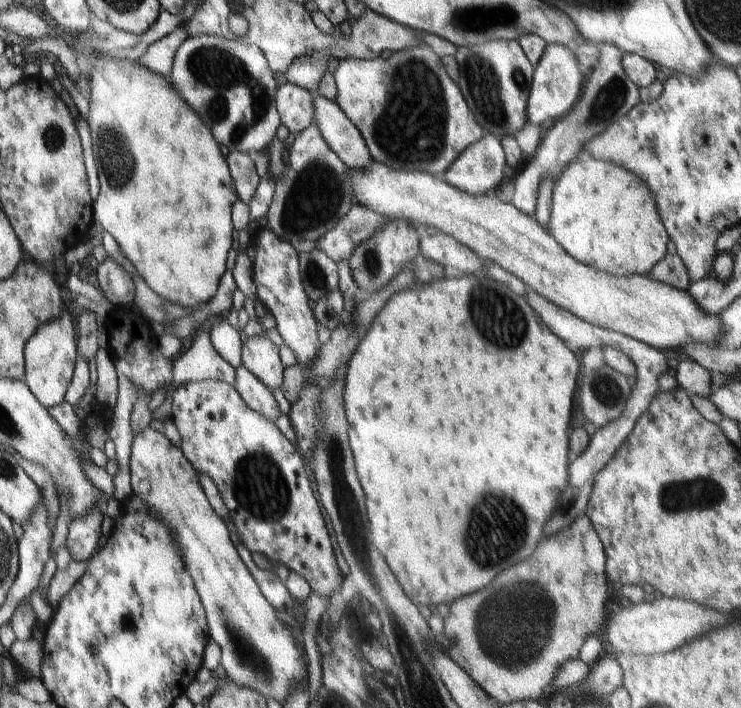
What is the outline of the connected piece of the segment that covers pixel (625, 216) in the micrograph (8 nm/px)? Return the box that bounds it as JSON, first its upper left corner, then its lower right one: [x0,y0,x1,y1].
[549,151,670,276]

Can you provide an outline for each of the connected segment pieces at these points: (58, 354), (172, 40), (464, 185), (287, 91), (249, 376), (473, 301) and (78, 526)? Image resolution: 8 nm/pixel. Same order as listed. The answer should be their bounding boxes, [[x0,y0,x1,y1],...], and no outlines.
[[23,305,78,408],[138,23,188,78],[437,134,506,196],[276,81,314,132],[234,365,281,421],[342,274,580,606],[66,508,103,561]]

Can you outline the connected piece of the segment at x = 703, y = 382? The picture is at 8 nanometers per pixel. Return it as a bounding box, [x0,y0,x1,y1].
[676,358,712,399]

